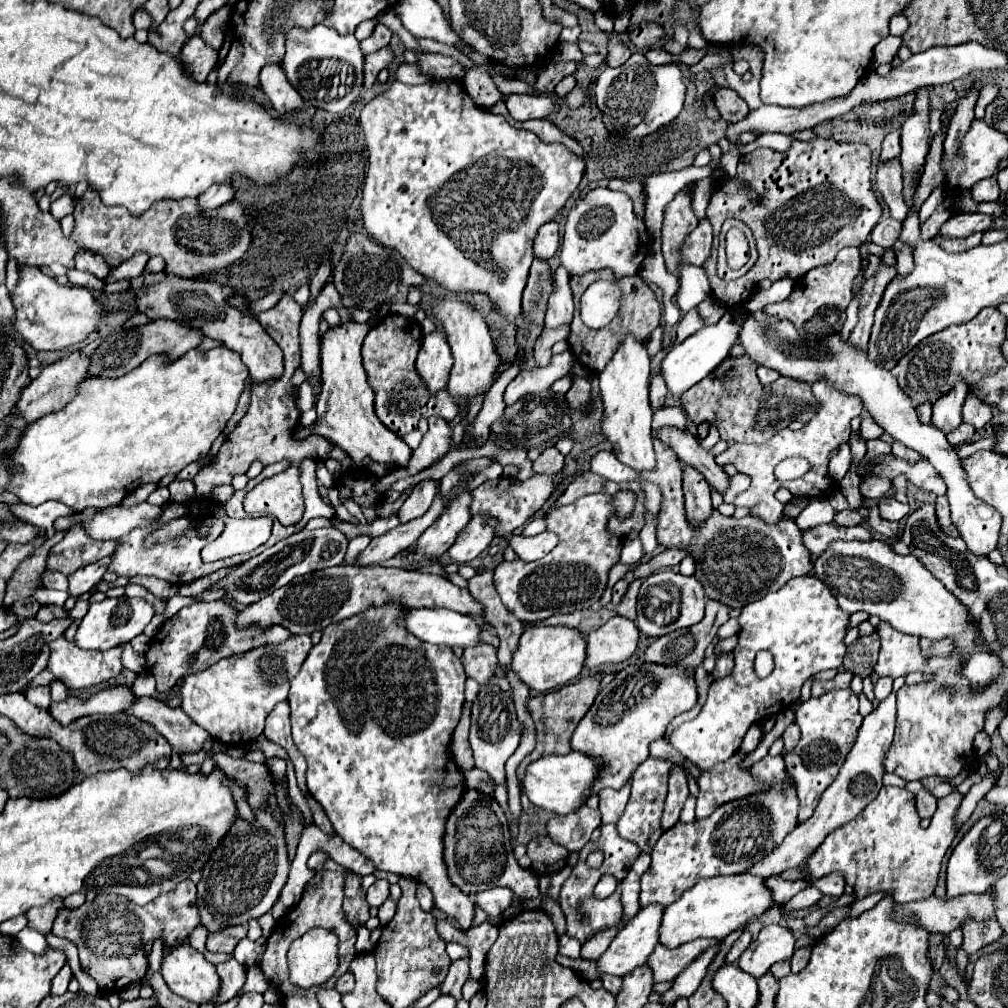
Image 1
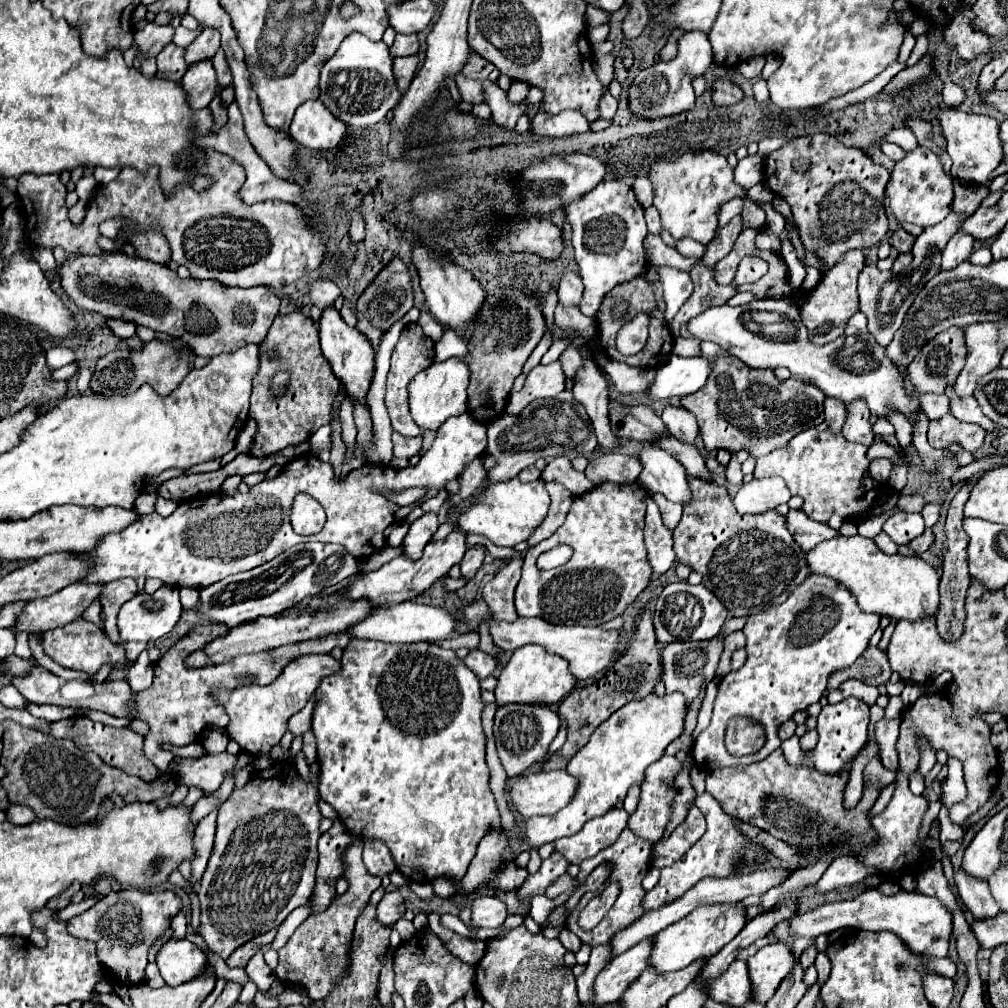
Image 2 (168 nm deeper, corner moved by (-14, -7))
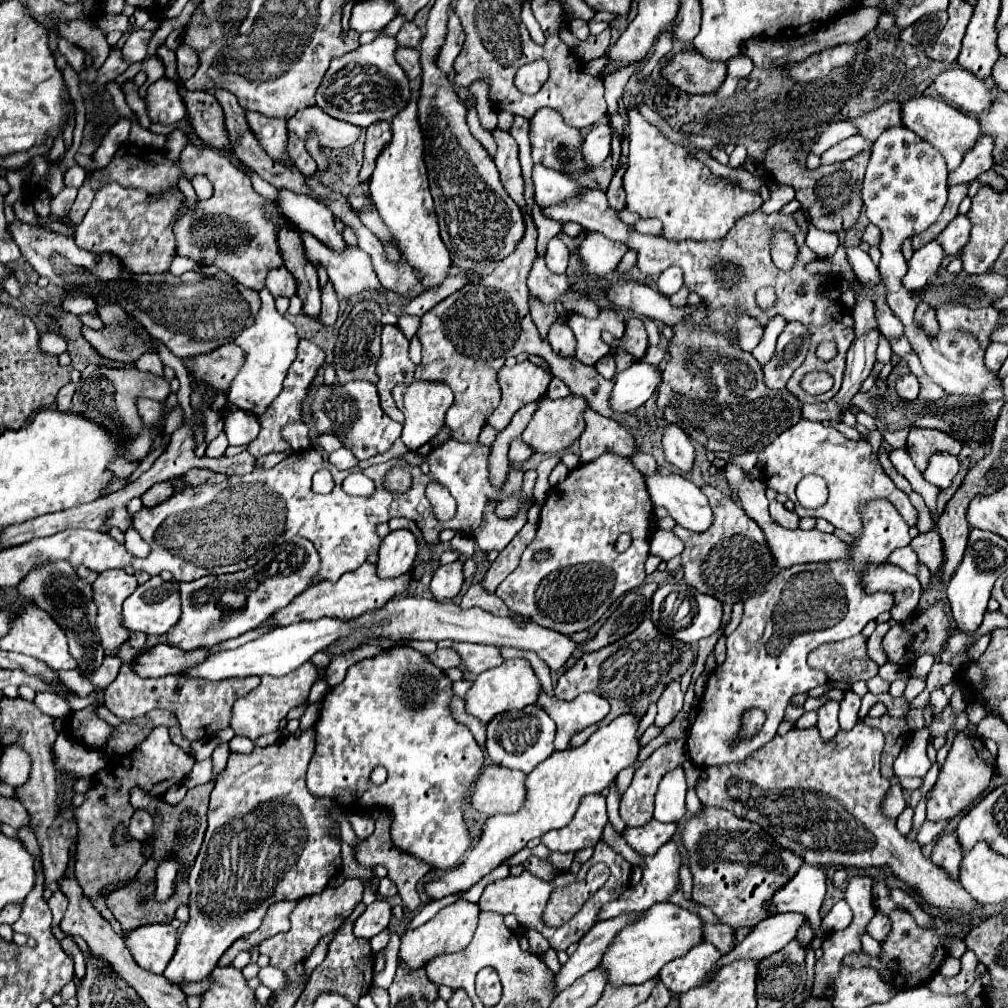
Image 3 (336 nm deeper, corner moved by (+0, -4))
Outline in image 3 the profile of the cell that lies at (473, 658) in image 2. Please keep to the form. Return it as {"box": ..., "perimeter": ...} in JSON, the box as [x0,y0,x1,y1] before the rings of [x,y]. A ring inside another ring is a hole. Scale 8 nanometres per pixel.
{"box":[429,649,461,671],"perimeter":[[[437,649],[435,653],[429,653],[429,659],[443,671],[461,665],[461,655],[455,649]]]}

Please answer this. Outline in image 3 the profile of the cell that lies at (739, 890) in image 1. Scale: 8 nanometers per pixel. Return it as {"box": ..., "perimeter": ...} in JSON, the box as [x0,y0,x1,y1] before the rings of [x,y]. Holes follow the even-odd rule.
{"box":[601,901,703,985],"perimeter":[[[669,901],[657,903],[647,909],[647,913],[631,927],[625,927],[613,941],[613,945],[603,955],[601,967],[609,973],[611,985],[639,985],[655,977],[669,961],[683,957],[703,941],[703,921],[697,913],[681,909]]]}

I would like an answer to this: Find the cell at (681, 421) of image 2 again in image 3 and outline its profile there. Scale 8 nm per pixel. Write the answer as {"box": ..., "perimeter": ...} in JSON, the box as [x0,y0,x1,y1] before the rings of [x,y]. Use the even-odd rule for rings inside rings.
{"box":[663,425,695,471],"perimeter":[[[665,425],[663,429],[663,449],[665,457],[671,465],[675,465],[679,471],[691,471],[693,459],[695,459],[695,449],[691,439],[687,437],[685,431],[681,431],[677,425]]]}

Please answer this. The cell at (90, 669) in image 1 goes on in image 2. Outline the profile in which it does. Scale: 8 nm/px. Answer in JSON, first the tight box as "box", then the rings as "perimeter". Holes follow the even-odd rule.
{"box":[41,618,125,674],"perimeter":[[[77,618],[55,630],[47,630],[41,634],[41,638],[43,638],[45,654],[53,658],[57,664],[71,670],[83,670],[87,674],[95,674],[105,662],[113,662],[115,668],[125,666],[125,648],[121,644],[111,644],[105,632],[101,632],[93,622],[87,622],[83,618]]]}

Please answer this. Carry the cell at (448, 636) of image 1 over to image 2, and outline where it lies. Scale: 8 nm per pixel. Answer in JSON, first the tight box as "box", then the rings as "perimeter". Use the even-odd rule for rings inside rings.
{"box":[347,602,455,644],"perimeter":[[[401,602],[393,606],[383,606],[373,610],[365,620],[359,624],[353,624],[347,634],[355,636],[359,640],[381,640],[381,642],[391,642],[391,644],[411,644],[411,642],[433,642],[447,638],[449,634],[455,632],[455,616],[443,608],[435,606],[425,606],[419,602]]]}

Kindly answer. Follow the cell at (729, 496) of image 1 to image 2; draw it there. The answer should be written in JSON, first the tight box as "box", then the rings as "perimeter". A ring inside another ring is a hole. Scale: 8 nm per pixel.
{"box":[725,453,744,483],"perimeter":[[[731,453],[731,460],[726,467],[725,476],[730,483],[743,483],[744,474],[741,470],[741,464],[737,461],[736,453]]]}

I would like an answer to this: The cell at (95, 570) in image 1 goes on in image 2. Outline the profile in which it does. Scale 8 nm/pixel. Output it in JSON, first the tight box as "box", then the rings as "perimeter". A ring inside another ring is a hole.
{"box":[11,582,101,634],"perimeter":[[[73,582],[47,598],[29,600],[11,628],[15,632],[37,634],[69,624],[75,620],[75,616],[83,614],[83,610],[99,596],[99,592],[101,584]]]}

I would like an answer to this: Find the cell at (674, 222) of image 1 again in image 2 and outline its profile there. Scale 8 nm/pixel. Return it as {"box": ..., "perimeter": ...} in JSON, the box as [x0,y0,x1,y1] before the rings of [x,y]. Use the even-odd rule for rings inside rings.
{"box":[647,150,765,245],"perimeter":[[[701,150],[701,152],[685,152],[677,160],[657,160],[651,166],[647,178],[653,184],[653,206],[659,210],[661,224],[671,232],[675,240],[689,236],[707,245],[717,234],[719,204],[729,202],[733,198],[743,200],[743,210],[741,210],[743,230],[747,228],[759,230],[765,226],[765,212],[747,198],[747,190],[735,184],[733,170],[723,154]]]}

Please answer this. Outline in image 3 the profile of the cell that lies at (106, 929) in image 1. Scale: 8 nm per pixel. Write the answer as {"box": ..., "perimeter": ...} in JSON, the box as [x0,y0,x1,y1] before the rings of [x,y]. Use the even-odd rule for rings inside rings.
{"box":[49,891,67,927],"perimeter":[[[55,891],[53,897],[49,899],[49,909],[53,911],[53,927],[59,927],[61,919],[63,919],[63,913],[67,911],[67,897],[61,893],[61,891]]]}

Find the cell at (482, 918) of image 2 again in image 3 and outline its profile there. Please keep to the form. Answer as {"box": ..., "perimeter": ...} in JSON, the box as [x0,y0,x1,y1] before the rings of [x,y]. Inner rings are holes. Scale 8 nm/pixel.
{"box":[399,899,479,969],"perimeter":[[[457,899],[453,905],[447,905],[445,909],[441,909],[425,925],[421,925],[417,929],[405,929],[403,935],[401,935],[399,957],[409,965],[409,969],[417,969],[417,967],[427,965],[429,959],[439,955],[439,953],[463,949],[471,941],[471,937],[473,937],[473,933],[477,929],[477,917],[479,917],[479,905],[477,903]]]}

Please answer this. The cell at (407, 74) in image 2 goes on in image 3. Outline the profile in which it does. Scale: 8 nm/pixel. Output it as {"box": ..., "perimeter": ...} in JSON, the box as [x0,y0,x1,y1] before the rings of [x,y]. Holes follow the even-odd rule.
{"box":[397,47,421,81],"perimeter":[[[399,47],[397,49],[397,63],[405,69],[407,77],[411,81],[415,81],[421,75],[421,65],[419,65],[419,53],[415,49],[407,49],[407,47]]]}

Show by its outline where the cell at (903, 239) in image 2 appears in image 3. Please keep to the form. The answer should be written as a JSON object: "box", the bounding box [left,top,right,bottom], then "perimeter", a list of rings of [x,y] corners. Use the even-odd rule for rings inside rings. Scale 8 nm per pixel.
{"box":[863,225,881,247],"perimeter":[[[869,225],[863,233],[863,241],[867,241],[871,247],[879,247],[881,243],[881,231],[875,225]]]}

